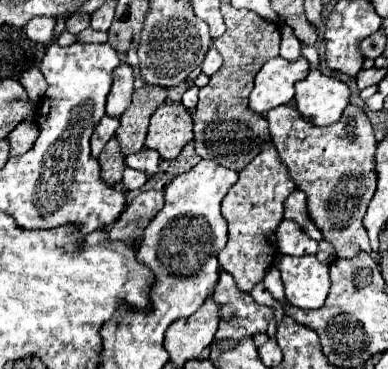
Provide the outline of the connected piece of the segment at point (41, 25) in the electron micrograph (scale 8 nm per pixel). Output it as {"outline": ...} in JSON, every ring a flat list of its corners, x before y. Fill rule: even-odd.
{"outline":[[34,16,34,20,30,20,30,24,26,24,24,32,32,42,38,44,48,44,52,40,52,30,56,26,56,20,50,20,48,16]]}

